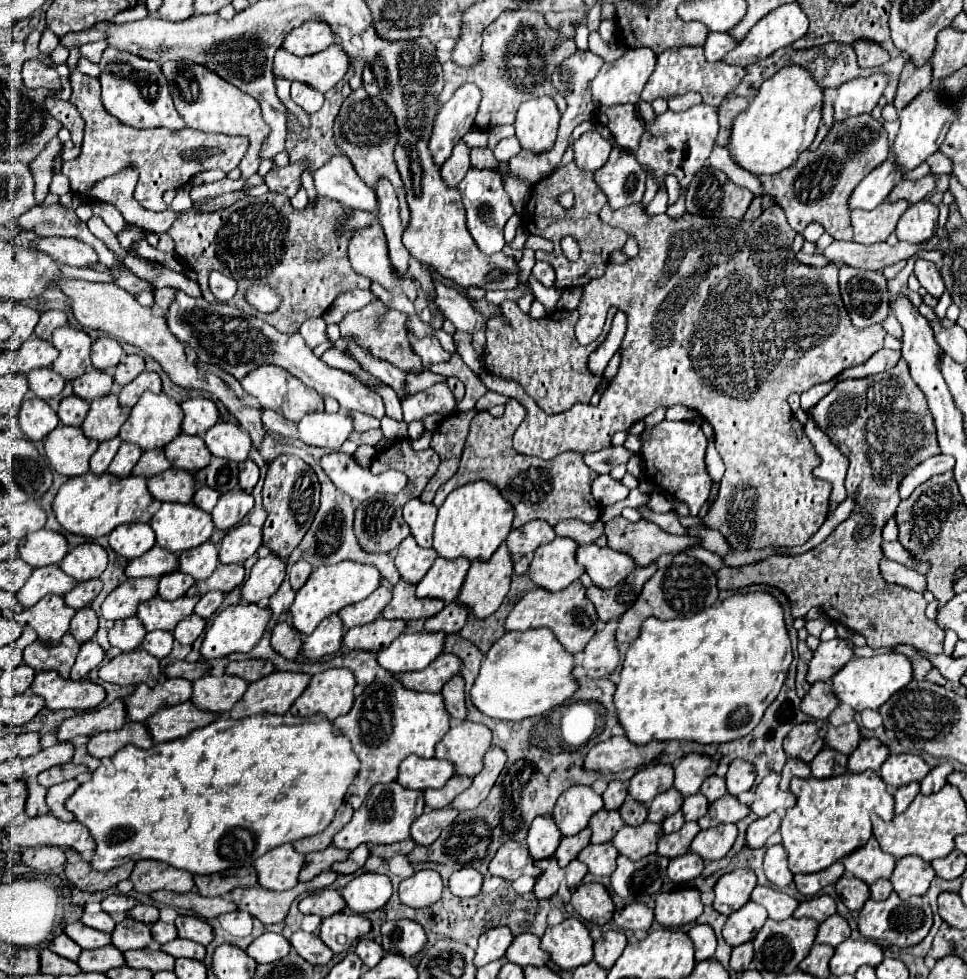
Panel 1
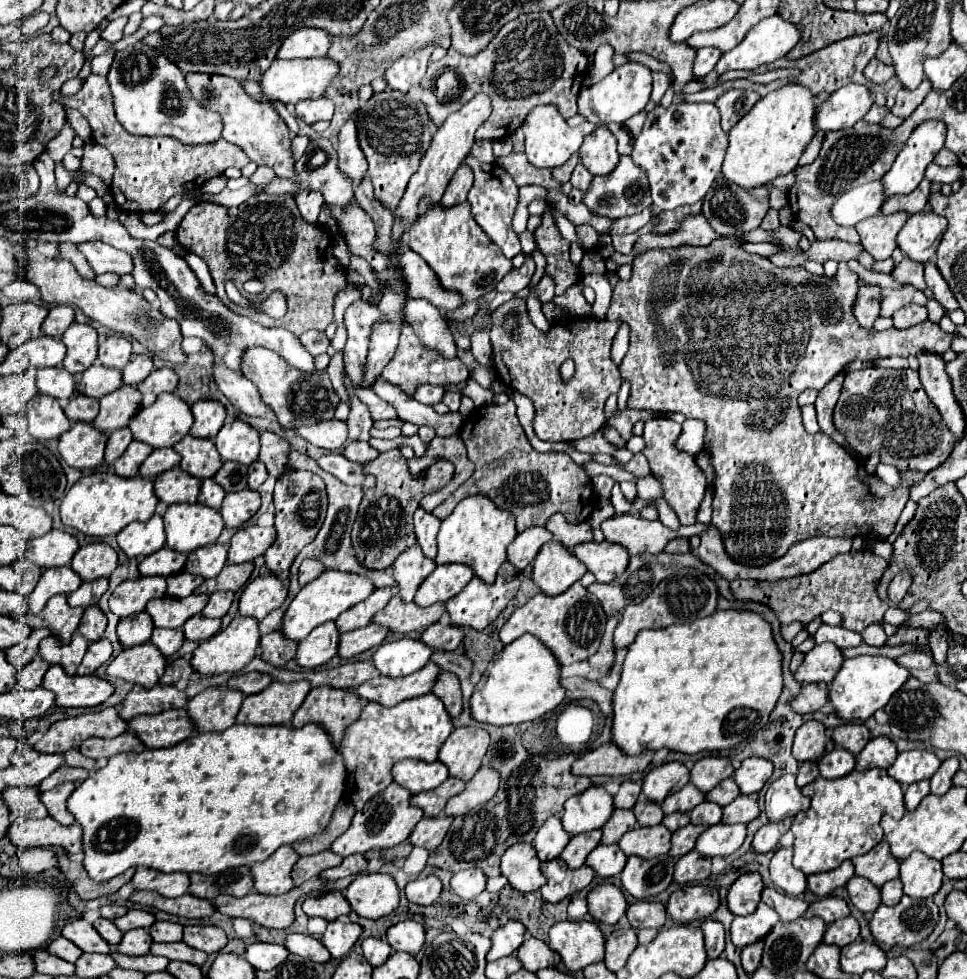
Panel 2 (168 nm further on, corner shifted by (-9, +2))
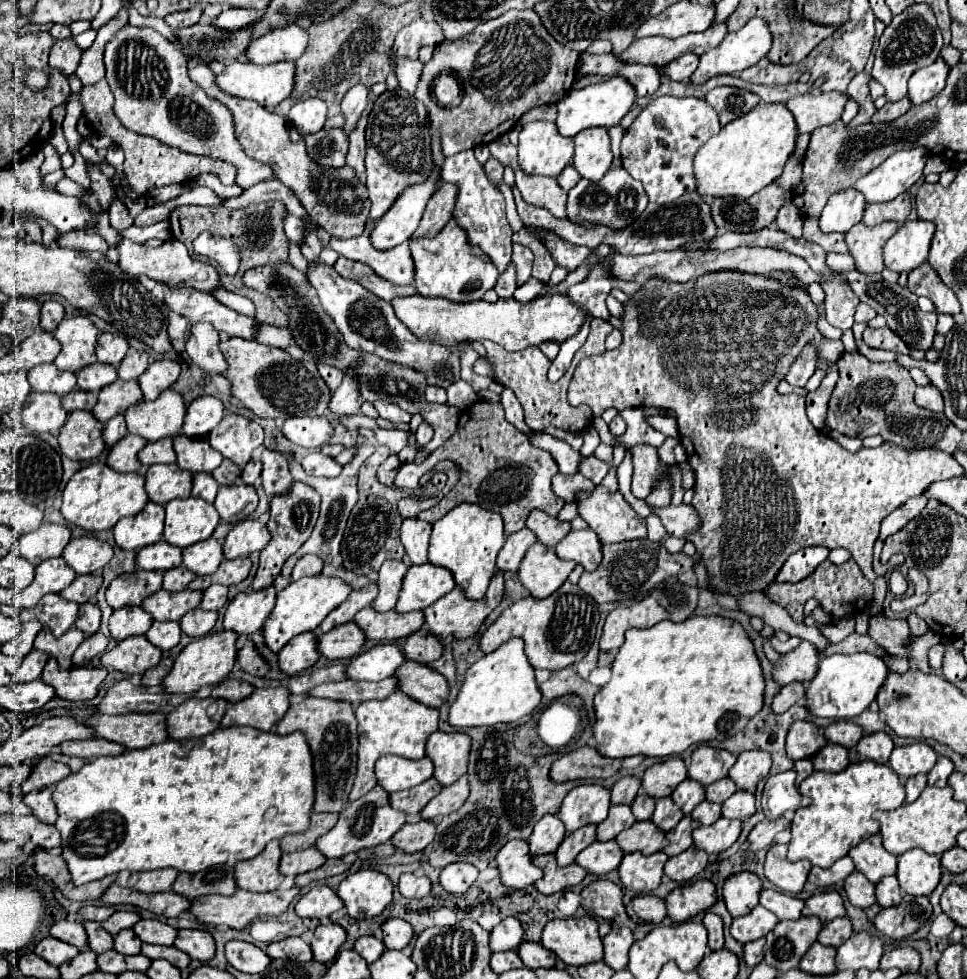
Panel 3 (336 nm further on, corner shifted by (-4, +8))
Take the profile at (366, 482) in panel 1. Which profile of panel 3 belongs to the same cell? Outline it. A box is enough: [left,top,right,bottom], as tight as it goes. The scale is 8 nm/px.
[303,451,343,477]

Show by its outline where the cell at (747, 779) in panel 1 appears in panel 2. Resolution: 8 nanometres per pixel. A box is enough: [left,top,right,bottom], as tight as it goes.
[734,757,772,795]

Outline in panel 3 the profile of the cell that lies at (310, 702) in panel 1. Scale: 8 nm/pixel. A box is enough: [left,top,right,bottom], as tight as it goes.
[275,697,357,813]

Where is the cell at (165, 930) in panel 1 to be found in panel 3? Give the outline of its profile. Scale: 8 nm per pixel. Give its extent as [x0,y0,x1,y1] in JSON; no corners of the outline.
[133,919,177,945]

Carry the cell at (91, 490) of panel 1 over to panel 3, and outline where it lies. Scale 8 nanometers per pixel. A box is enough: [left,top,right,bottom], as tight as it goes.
[61,463,149,531]

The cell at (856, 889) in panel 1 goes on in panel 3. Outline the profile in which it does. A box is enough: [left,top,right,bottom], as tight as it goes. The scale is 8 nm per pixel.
[845,871,875,909]

